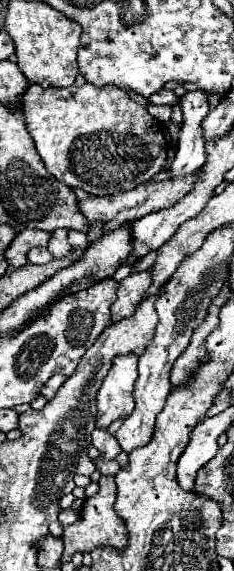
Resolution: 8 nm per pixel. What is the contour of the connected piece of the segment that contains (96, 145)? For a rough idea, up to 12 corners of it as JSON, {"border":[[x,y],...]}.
{"border":[[116,85],[42,87],[22,115],[90,195],[160,173],[162,123]]}

